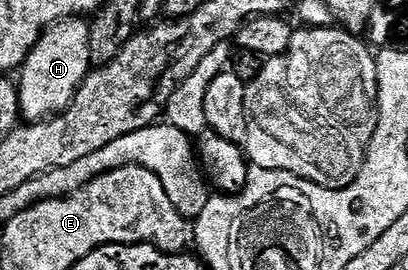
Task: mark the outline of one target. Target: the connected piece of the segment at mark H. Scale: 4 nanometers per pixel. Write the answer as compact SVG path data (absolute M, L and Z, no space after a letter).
M83 17L62 19L48 27L37 45L33 45L29 57L17 72L19 114L27 123L46 121L64 111L73 101L77 89L93 69L89 57L90 28L90 22Z

